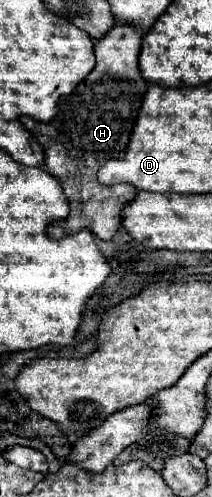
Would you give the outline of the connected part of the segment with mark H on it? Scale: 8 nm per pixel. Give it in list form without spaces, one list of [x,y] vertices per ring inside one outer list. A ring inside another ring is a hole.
[[[116,23],[112,31],[96,43],[96,67],[66,97],[58,117],[52,123],[38,123],[30,117],[20,121],[44,147],[44,165],[60,181],[68,203],[70,217],[48,227],[48,237],[62,239],[80,229],[90,229],[96,237],[108,241],[122,223],[122,209],[136,197],[134,187],[106,187],[98,183],[96,171],[108,159],[122,157],[128,149],[138,111],[142,107],[148,81],[138,69],[138,51],[144,31],[128,23]]]

